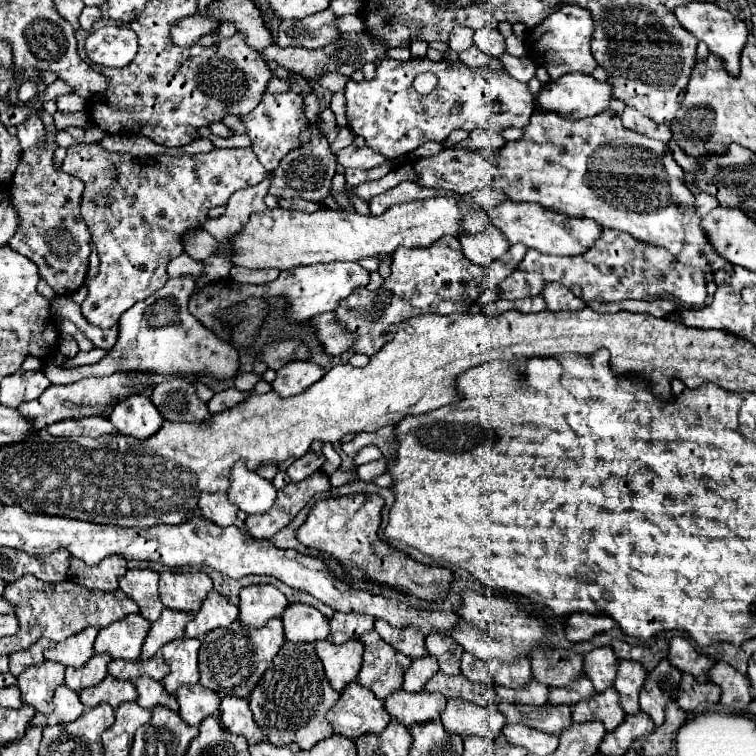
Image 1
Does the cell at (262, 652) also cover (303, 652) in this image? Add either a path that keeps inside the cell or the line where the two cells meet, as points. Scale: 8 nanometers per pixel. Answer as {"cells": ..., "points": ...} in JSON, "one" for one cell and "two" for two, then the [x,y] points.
{"cells":"two","points":[[249,700],[256,685],[262,680],[264,673],[270,668],[270,665],[273,665],[274,659],[278,656],[285,640]]}

